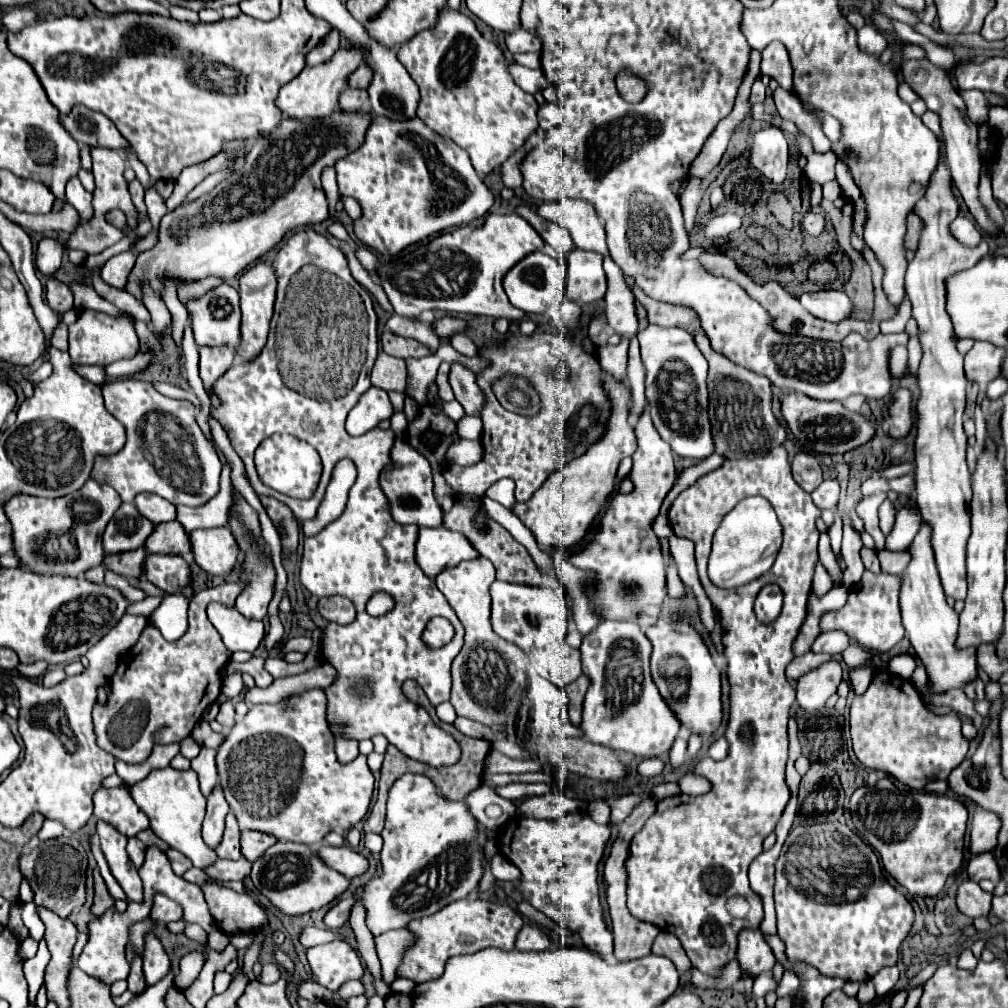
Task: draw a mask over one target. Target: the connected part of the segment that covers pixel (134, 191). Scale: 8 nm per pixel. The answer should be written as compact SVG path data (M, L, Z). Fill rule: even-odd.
M132 180L132 182L128 184L128 192L130 192L130 196L132 196L132 202L134 202L136 210L140 210L142 214L146 214L146 204L144 204L144 188L142 188L142 184L140 184L138 180Z

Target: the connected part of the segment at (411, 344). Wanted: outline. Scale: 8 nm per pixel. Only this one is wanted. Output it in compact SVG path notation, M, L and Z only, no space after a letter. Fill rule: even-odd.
M384 328L380 342L382 342L382 350L394 358L422 358L422 356L430 354L430 350L424 344L420 344L418 340L396 336L388 328Z

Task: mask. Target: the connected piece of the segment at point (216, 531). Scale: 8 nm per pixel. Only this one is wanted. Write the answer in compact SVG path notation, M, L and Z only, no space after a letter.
M212 528L212 530L194 530L190 532L192 552L196 556L196 564L212 576L224 576L232 572L238 562L238 542L228 528Z

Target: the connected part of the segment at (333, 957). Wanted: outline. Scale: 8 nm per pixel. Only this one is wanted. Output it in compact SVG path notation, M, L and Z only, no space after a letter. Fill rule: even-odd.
M334 940L308 950L308 962L318 982L330 990L340 988L342 982L362 978L366 968L358 952L344 940Z

